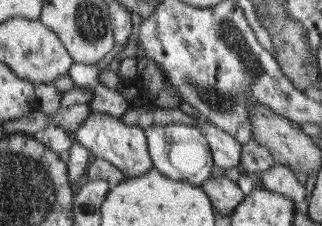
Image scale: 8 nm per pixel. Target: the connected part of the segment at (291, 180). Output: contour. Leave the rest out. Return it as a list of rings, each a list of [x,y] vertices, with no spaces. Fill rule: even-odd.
[[[276,164],[274,168],[270,168],[270,172],[268,170],[260,172],[259,179],[264,189],[282,193],[284,196],[290,197],[294,205],[301,206],[305,195],[303,179],[300,179],[294,172],[290,171],[287,166]]]

